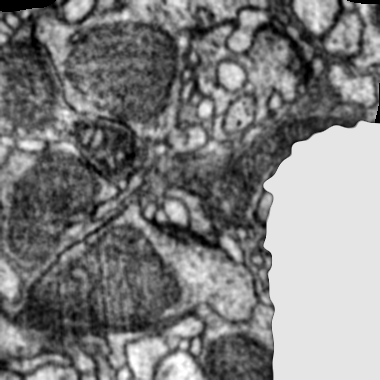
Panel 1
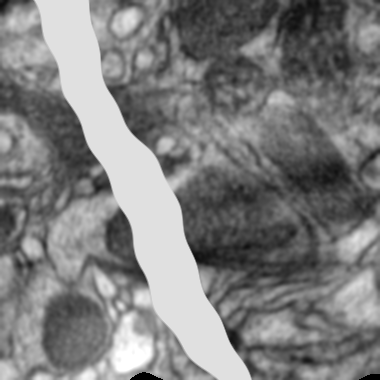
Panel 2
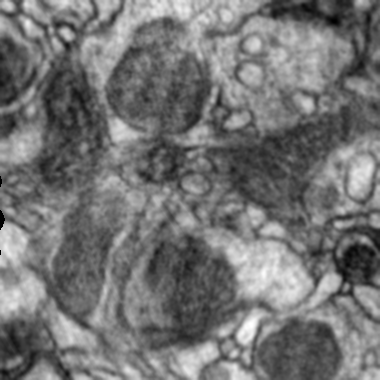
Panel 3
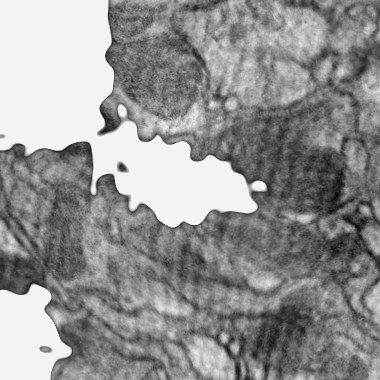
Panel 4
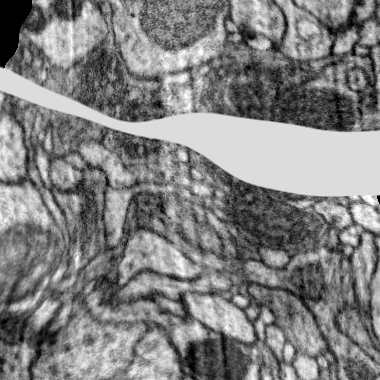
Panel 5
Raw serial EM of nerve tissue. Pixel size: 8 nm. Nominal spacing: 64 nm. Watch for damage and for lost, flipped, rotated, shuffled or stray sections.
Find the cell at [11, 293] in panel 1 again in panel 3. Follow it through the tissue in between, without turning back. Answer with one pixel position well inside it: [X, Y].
[66, 334]

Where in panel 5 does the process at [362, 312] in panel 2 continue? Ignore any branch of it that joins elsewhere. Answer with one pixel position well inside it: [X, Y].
[1, 375]

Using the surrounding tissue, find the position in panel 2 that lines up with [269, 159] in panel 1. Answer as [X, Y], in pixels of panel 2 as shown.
[31, 117]

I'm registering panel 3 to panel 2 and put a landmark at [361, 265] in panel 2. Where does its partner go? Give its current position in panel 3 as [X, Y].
[51, 349]

